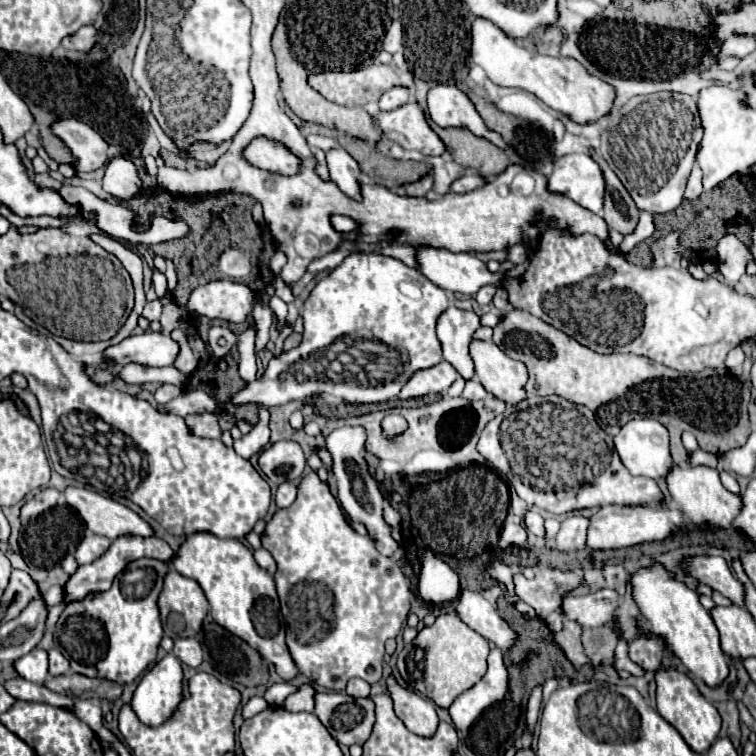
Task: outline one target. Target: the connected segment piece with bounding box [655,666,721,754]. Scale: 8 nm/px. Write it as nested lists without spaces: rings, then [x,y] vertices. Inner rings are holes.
[[[677,666],[669,670],[659,670],[655,676],[657,682],[657,712],[683,736],[683,740],[699,754],[707,752],[709,746],[715,742],[719,728],[721,728],[721,718],[715,710],[713,704],[709,704],[695,684],[689,680],[685,672],[681,672]]]

